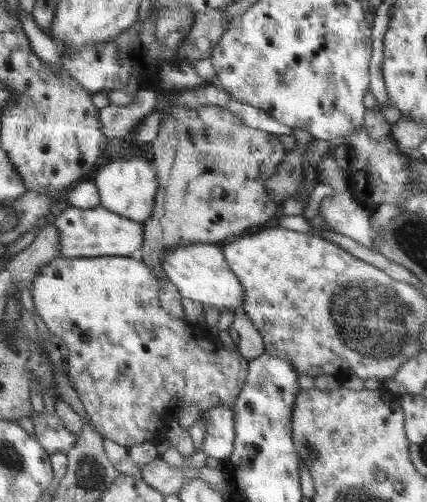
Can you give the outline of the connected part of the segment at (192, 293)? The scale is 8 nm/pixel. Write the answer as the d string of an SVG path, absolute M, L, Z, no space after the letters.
M193 243L173 247L162 256L162 271L185 299L197 299L203 306L215 306L220 313L227 308L241 310L244 301L243 285L239 282L224 257L221 246L213 243Z

